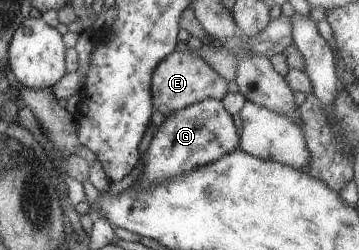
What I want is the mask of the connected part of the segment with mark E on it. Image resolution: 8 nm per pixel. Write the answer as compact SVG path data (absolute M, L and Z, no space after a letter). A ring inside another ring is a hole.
M176 50L167 55L152 74L152 103L165 117L205 99L224 99L228 92L228 82L216 73L214 67L199 57Z

